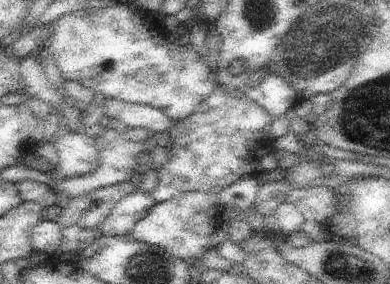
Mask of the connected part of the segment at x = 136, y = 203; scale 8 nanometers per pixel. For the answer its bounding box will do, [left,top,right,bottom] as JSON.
[101,190,156,235]

